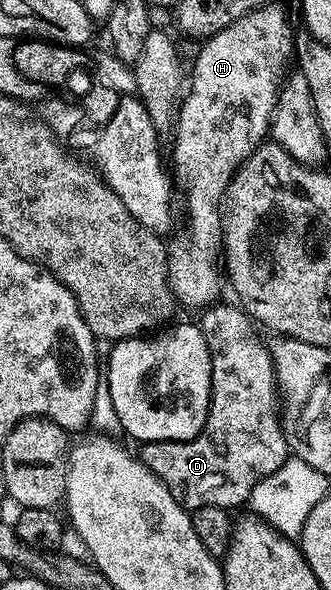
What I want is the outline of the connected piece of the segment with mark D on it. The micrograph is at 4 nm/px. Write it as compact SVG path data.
M210 305L199 319L211 352L211 400L205 421L207 433L203 432L198 438L186 442L147 442L139 450L139 457L145 466L167 484L171 496L175 496L177 503L190 512L204 506L218 506L227 511L232 511L233 506L244 507L255 484L271 476L271 472L278 470L291 454L287 430L279 417L277 371L270 347L267 342L265 346L264 340L257 335L258 327L240 305L221 305Z

